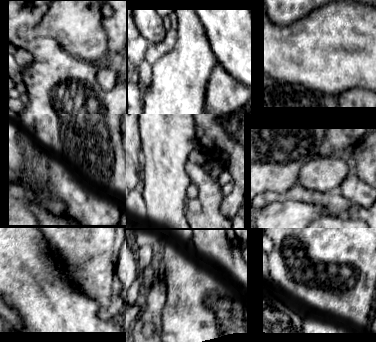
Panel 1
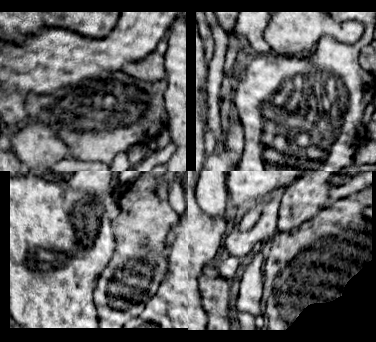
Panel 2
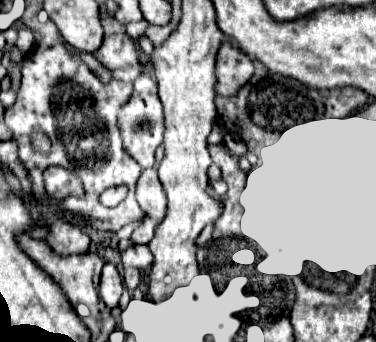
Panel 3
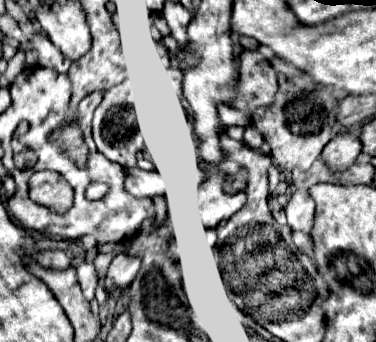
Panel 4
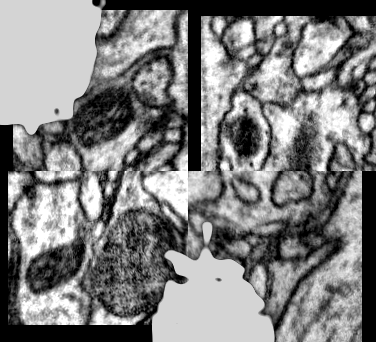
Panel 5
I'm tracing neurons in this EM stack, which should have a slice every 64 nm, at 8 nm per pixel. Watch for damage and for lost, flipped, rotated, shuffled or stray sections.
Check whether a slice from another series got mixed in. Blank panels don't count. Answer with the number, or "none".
none

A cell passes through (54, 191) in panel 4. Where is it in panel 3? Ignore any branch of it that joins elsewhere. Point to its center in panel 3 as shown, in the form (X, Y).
(59, 184)

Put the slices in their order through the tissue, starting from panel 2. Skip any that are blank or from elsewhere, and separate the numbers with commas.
2, 1, 3, 5, 4

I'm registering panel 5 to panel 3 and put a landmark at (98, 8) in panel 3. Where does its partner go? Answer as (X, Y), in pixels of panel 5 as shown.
(297, 31)

